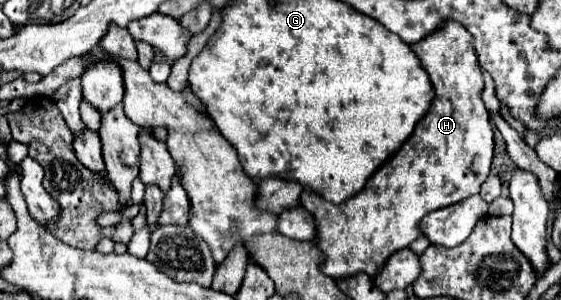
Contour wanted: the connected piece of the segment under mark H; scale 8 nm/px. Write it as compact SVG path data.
M448 23L432 39L414 43L412 51L426 69L436 97L410 139L368 179L358 195L344 203L334 205L308 189L300 195L300 205L316 221L314 243L324 253L320 271L336 281L356 273L376 277L392 253L422 237L420 223L424 215L476 195L490 175L494 131L482 103L484 77L472 47L472 35L460 23Z

